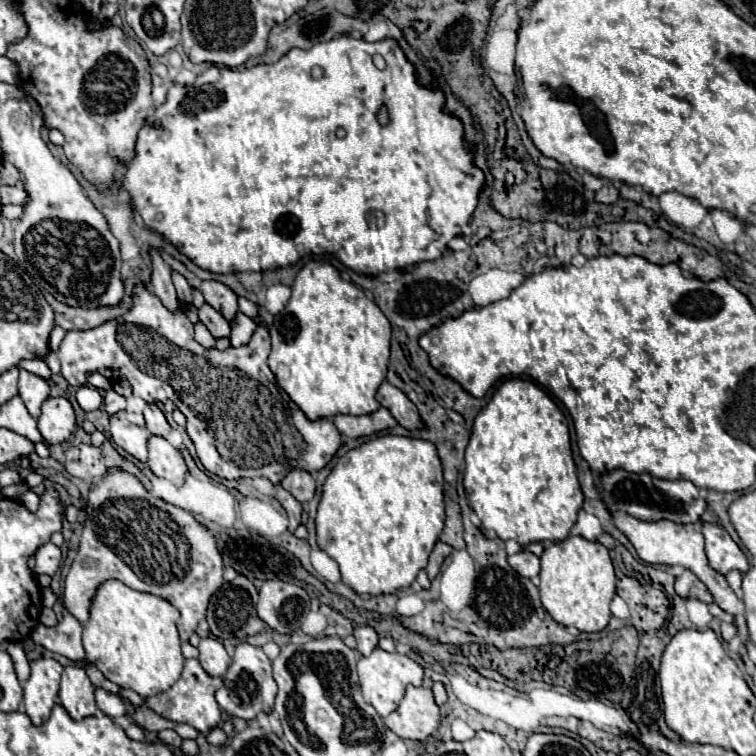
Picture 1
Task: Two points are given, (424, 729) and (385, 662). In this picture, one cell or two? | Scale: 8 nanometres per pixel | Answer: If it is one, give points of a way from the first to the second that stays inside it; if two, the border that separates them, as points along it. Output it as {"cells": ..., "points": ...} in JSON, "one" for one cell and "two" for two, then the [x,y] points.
{"cells":"two","points":[[384,719],[398,708],[406,689],[410,685],[423,687]]}

